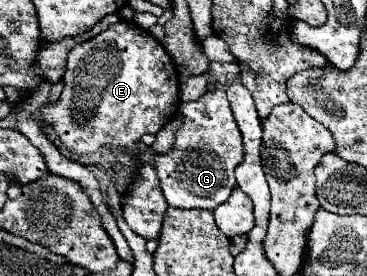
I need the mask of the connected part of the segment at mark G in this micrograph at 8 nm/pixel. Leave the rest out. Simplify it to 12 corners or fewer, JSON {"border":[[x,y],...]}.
{"border":[[225,88],[179,106],[153,168],[171,208],[217,208],[243,160]]}

